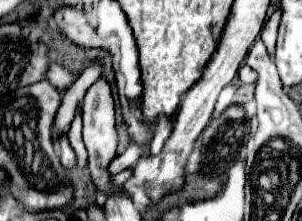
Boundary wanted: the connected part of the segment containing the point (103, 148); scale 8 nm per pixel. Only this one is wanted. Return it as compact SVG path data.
M100 78L94 86L90 86L84 106L82 106L82 118L84 118L84 144L88 150L88 166L90 166L90 176L92 182L96 186L98 192L108 192L114 190L116 186L110 184L110 174L106 172L106 166L112 162L112 158L116 156L116 144L118 144L118 134L116 134L116 126L114 126L114 100L112 100L112 92L110 86L104 78Z

